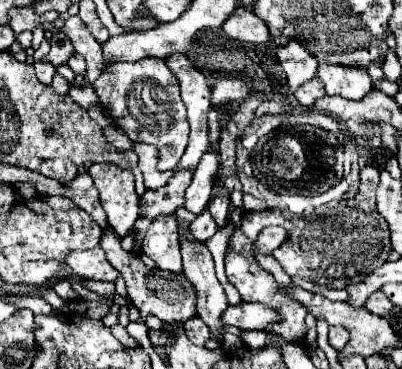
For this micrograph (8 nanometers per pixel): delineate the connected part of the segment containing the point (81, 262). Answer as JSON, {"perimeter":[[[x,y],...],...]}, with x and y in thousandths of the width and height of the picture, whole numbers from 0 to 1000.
{"perimeter":[[[244,664],[224,680],[174,680],[159,713],[179,729],[184,745],[209,756],[249,756],[249,762],[284,762],[294,734],[269,713],[259,675]]]}

